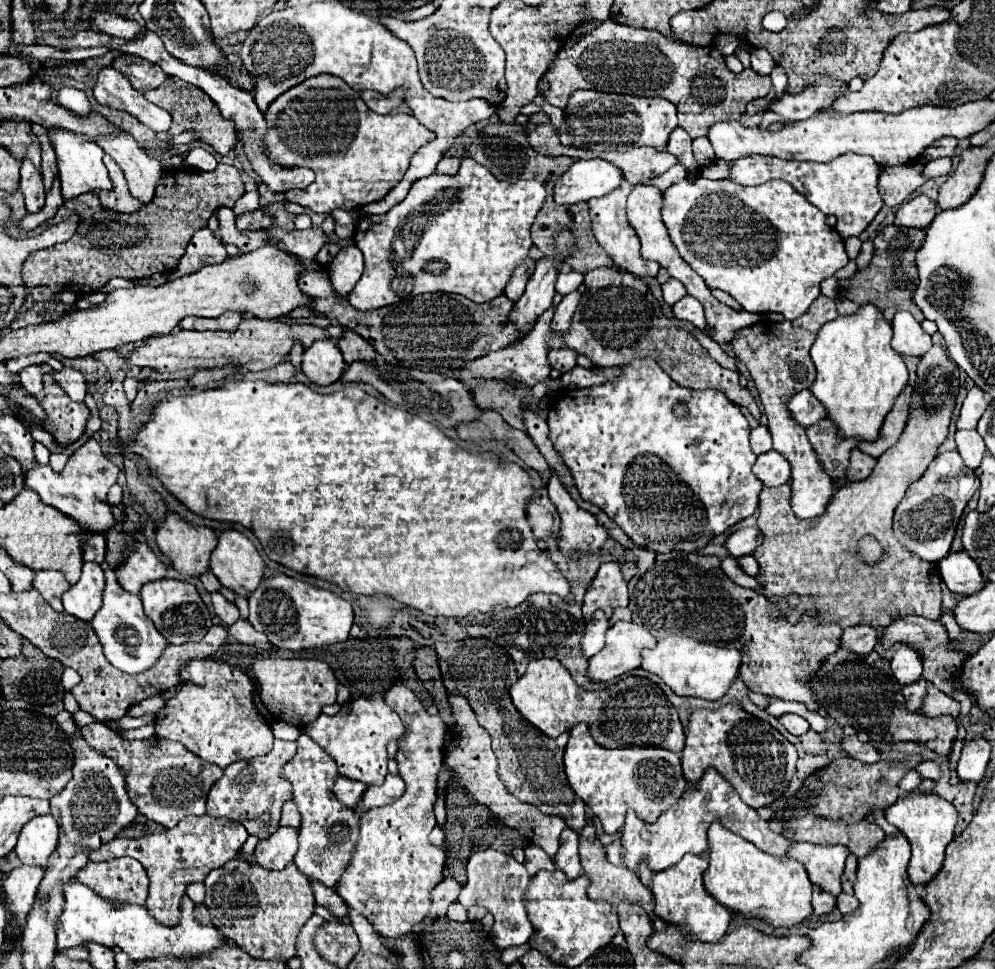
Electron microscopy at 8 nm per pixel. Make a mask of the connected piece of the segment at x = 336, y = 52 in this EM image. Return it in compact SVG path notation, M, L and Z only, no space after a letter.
M311 3L301 7L287 7L283 11L273 11L249 31L249 37L245 39L239 57L243 61L243 67L249 69L253 77L257 77L257 89L253 97L261 113L265 113L267 107L281 93L321 73L341 77L355 91L371 89L381 95L389 95L399 87L407 91L405 105L413 111L413 115L421 121L421 125L433 129L437 137L413 155L411 169L405 173L403 181L397 183L397 187L391 189L385 199L365 205L361 209L363 215L383 215L393 205L403 201L417 179L429 177L435 172L436 165L443 155L455 147L455 139L469 125L485 121L495 113L495 107L491 107L483 99L471 99L467 103L451 103L433 97L421 85L421 79L417 75L417 61L409 45L403 45L403 41L397 39L377 19L365 13L357 13L341 3Z

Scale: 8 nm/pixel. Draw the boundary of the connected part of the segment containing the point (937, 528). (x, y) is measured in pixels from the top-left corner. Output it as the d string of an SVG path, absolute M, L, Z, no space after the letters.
M959 451L937 455L917 485L907 489L907 495L895 509L893 531L897 533L897 539L923 561L937 563L945 553L949 553L961 513L977 489L977 475L961 461Z

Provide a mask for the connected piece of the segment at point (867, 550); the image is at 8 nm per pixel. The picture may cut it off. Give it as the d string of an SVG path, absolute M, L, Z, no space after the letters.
M865 536L859 542L859 556L868 565L874 565L882 557L882 548L873 536Z

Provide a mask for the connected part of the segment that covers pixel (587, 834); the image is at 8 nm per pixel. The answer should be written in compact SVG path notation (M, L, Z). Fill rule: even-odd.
M591 821L585 825L585 829L581 831L579 835L579 859L581 859L581 867L583 867L583 875L589 877L591 885L587 889L587 895L593 899L593 901L607 901L611 905L617 905L621 901L629 901L629 903L647 903L651 901L651 893L649 889L639 881L637 873L625 869L625 867L617 867L617 865L611 865L607 859L605 859L605 847L597 841L595 837L595 827L591 825Z

